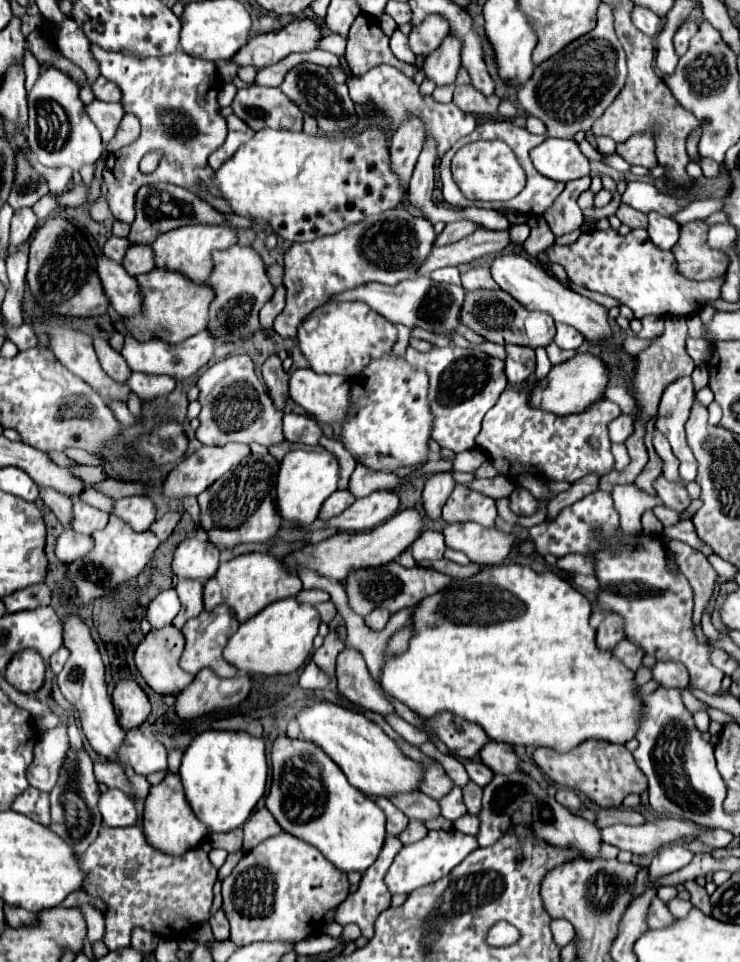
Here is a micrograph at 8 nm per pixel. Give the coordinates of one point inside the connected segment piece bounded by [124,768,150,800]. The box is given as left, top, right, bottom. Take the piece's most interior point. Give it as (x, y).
(141, 785)

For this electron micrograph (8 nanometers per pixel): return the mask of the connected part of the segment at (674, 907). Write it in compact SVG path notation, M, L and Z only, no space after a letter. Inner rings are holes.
M674 898L672 902L668 902L668 910L670 910L676 918L686 918L686 916L688 916L688 912L692 910L692 904L690 904L690 902L684 902L684 900Z

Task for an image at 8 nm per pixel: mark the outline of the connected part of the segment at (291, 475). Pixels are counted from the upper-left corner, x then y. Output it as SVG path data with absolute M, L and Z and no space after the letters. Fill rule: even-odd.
M294 450L284 456L276 480L276 508L284 522L296 526L310 526L320 512L324 500L336 492L338 486L338 462L332 452L308 452Z

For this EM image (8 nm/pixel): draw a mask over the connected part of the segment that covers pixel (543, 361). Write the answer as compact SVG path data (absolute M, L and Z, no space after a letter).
M536 348L535 356L536 356L536 376L538 376L538 378L544 378L544 376L546 376L548 372L550 372L552 364L550 364L550 360L548 360L548 356L546 356L546 350L544 350L544 348Z

